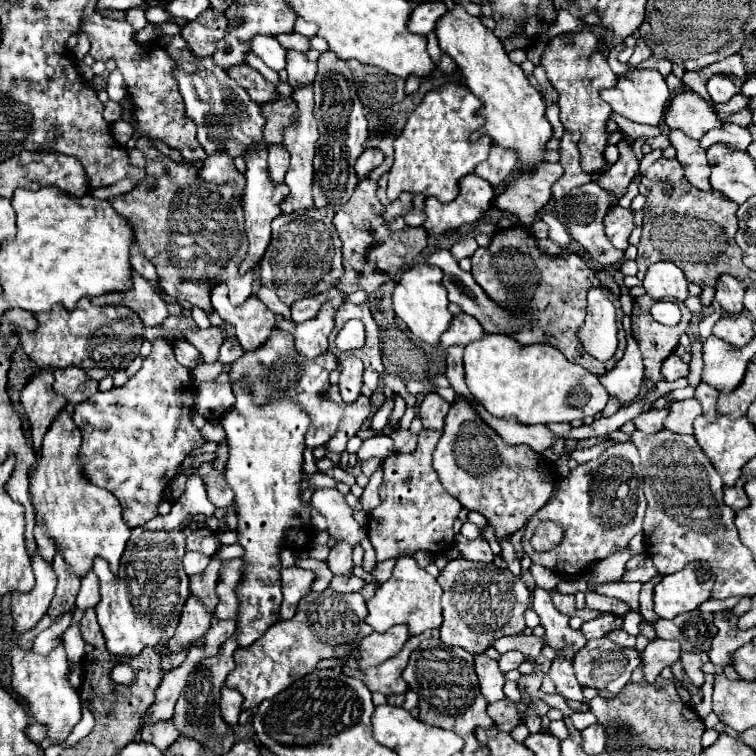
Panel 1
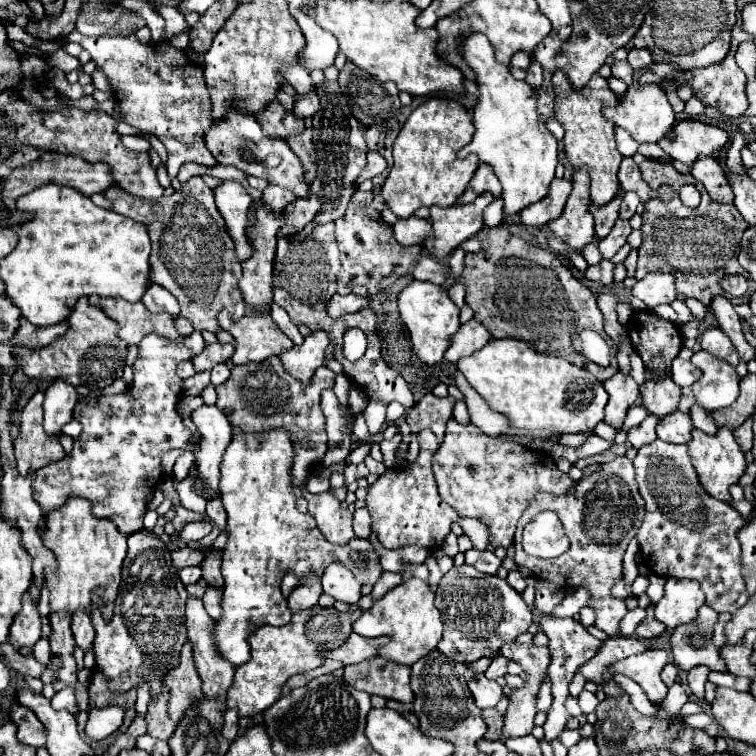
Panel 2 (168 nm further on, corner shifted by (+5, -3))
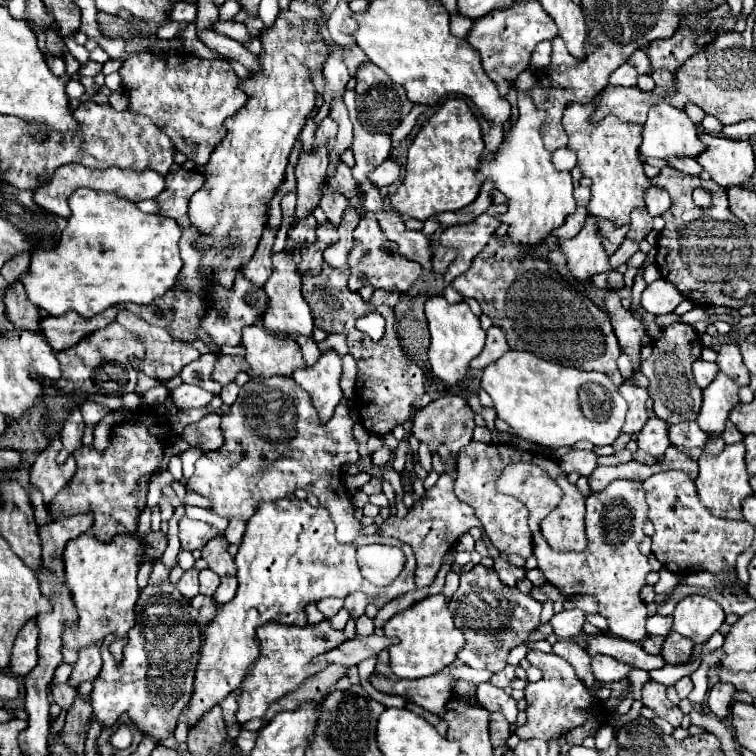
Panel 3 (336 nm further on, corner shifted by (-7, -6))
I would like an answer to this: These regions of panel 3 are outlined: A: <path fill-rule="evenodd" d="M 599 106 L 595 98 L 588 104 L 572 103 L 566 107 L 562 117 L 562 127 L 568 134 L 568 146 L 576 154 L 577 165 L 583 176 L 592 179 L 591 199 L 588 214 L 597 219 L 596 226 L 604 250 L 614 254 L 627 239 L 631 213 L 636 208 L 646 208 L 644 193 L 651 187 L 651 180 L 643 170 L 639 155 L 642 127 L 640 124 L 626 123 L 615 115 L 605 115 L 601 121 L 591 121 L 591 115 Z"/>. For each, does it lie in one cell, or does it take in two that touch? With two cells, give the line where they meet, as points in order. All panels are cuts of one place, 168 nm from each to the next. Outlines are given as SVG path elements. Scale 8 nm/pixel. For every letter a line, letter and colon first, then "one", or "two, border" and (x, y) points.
A: two, border (597, 219), (600, 217), (609, 219), (616, 226), (628, 225)

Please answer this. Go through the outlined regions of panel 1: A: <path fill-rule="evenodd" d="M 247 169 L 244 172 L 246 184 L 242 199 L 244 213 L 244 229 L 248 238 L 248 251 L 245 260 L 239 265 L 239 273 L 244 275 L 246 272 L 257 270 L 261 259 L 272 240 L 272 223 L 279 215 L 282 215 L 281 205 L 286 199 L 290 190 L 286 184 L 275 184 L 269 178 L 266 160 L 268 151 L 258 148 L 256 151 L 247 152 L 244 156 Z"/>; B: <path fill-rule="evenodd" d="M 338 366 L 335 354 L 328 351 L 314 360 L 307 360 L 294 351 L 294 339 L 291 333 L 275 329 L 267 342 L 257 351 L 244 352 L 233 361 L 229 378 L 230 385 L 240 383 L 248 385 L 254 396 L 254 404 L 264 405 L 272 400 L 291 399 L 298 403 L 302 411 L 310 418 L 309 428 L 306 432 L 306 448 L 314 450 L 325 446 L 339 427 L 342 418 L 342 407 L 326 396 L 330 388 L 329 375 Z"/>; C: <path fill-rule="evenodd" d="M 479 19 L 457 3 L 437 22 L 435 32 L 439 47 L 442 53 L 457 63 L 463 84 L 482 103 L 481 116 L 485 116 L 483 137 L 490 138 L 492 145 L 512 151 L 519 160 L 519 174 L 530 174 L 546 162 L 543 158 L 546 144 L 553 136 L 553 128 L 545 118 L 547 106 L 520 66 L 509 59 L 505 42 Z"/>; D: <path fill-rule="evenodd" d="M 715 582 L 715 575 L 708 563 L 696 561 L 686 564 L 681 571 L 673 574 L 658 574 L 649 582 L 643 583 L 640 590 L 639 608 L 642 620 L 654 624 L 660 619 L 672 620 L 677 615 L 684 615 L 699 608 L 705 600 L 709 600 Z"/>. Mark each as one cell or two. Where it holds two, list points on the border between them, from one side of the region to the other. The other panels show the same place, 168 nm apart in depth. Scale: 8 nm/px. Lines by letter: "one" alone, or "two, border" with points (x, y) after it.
A: one
B: one
C: one
D: two, border (662, 576), (653, 589), (653, 611), (660, 618)

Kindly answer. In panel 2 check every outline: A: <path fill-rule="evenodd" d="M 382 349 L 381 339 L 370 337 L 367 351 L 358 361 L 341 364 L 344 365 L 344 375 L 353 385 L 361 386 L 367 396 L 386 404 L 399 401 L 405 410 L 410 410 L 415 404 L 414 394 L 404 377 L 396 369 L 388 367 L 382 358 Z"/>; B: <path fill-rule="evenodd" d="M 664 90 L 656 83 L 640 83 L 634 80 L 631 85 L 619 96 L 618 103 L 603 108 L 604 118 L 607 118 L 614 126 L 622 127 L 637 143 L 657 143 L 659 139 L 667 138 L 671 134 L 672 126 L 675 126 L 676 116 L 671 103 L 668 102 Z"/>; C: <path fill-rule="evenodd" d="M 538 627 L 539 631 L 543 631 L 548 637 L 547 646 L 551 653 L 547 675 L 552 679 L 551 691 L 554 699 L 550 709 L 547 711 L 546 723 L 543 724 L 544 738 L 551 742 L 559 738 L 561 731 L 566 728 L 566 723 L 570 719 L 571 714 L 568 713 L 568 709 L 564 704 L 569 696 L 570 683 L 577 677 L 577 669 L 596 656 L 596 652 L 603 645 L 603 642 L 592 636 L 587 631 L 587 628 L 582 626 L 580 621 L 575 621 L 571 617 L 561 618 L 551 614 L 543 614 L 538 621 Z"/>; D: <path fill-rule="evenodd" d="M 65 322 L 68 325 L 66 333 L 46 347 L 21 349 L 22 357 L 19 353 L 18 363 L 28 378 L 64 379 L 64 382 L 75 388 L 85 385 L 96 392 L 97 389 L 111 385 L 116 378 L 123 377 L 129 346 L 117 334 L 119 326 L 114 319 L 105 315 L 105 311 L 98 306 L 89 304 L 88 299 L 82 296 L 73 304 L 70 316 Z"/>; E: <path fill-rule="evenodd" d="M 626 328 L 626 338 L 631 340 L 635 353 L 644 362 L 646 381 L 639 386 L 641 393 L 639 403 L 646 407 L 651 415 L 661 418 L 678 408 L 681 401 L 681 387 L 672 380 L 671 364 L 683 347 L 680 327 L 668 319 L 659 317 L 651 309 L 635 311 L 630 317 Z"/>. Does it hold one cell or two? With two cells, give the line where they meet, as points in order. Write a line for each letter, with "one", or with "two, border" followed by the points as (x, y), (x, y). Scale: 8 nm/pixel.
A: one
B: one
C: one
D: one
E: one

